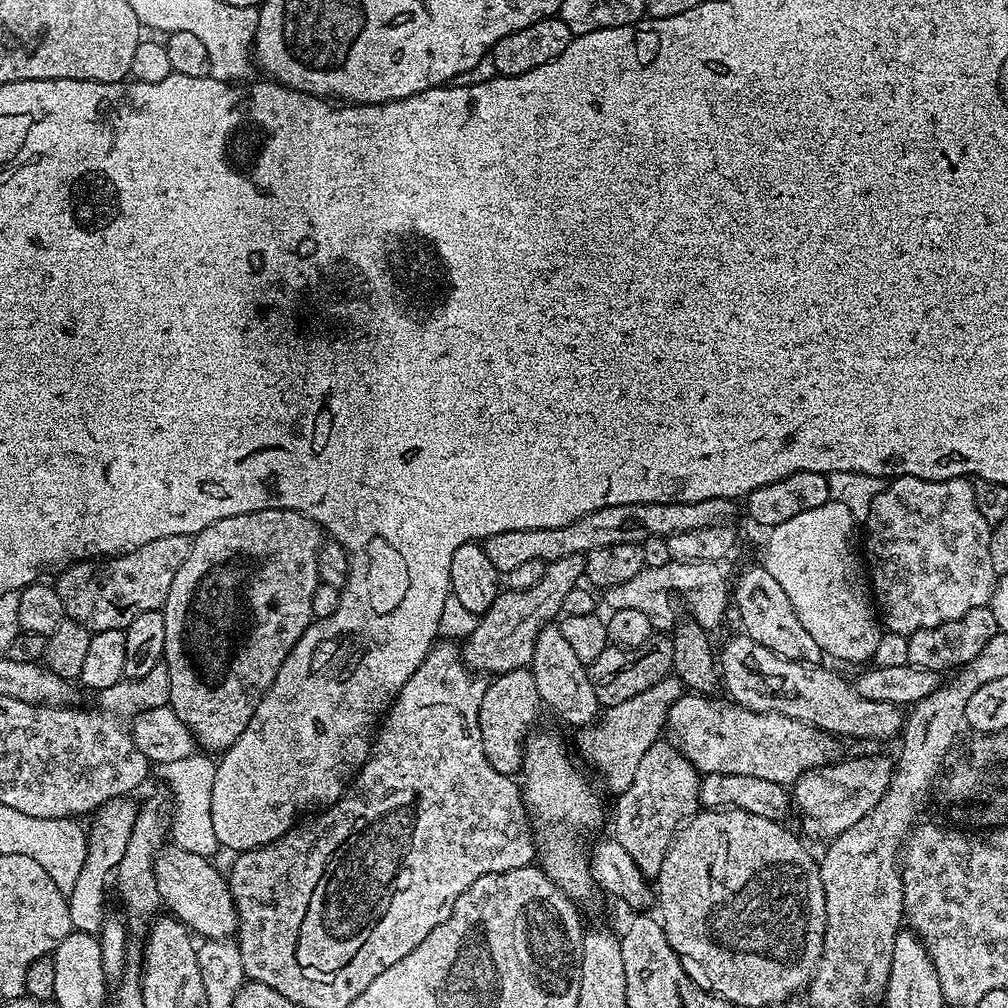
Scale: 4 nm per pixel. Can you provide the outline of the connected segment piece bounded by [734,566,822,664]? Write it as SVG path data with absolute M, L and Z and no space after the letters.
M763 566L748 568L734 584L734 608L740 614L743 635L754 638L766 650L774 650L787 660L800 660L804 664L820 664L822 653L818 642L810 638L810 633L802 622L798 622L798 614L794 614L794 606L790 606L790 598L782 591L782 586Z

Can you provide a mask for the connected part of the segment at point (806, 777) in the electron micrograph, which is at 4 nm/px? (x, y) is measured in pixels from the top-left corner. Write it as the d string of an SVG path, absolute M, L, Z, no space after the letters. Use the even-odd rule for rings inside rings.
M884 756L842 760L822 768L811 768L796 779L794 806L798 812L800 810L800 824L804 827L805 837L817 836L821 842L827 842L842 834L842 830L850 830L854 822L866 818L866 814L870 814L870 810L882 802L890 786L894 769L892 760L888 761Z

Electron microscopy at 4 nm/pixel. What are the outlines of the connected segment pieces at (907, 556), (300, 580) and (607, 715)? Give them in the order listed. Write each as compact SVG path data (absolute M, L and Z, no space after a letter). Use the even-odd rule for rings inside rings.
M898 476L885 483L878 498L870 502L870 514L862 520L866 572L870 577L870 592L878 605L883 627L889 632L909 637L923 628L954 622L962 618L962 614L970 614L970 610L989 607L998 579L994 565L990 562L992 530L993 525L982 518L978 502L974 502L974 484L971 479L959 476L949 480L927 480Z
M267 508L254 510L250 514L234 514L230 518L222 518L206 526L206 530L196 533L191 537L191 541L190 554L186 554L186 562L178 566L178 574L174 574L170 594L166 594L166 602L162 609L166 622L166 646L162 663L166 666L170 680L168 707L174 710L174 714L178 714L178 718L182 718L184 725L192 732L192 739L205 753L223 754L230 746L234 746L234 742L238 742L254 710L260 704L260 699L274 682L278 670L282 670L282 662L286 662L288 652L294 650L298 638L302 638L302 634L314 619L311 602L316 588L322 583L322 577L320 577L322 560L318 555L322 543L322 529L319 524L306 518L300 512L285 508Z
M675 676L656 682L642 694L634 695L627 702L603 711L598 729L594 732L594 740L590 744L590 752L602 772L606 784L612 794L619 794L634 782L635 771L642 762L642 757L650 746L661 739L664 728L662 722L667 721L672 704L684 694L684 685Z

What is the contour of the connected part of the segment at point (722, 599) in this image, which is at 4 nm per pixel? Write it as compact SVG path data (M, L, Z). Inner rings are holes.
M669 560L666 566L654 566L641 570L630 578L630 582L622 582L622 586L614 586L603 593L602 600L612 610L642 610L652 619L653 625L665 624L668 630L675 629L684 615L684 607L692 608L694 620L701 627L713 630L719 626L730 612L730 580L723 563L715 560Z

